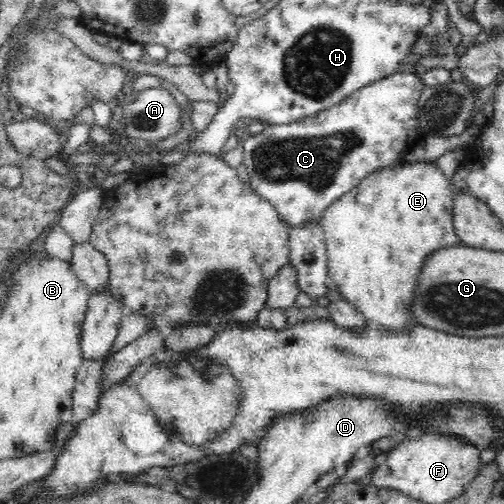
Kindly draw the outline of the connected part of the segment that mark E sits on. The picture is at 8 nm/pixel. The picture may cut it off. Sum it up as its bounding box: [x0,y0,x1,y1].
[319,160,462,332]

